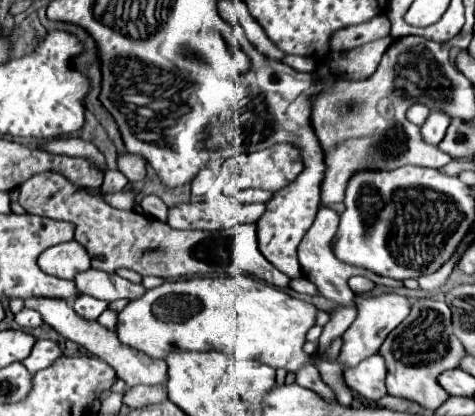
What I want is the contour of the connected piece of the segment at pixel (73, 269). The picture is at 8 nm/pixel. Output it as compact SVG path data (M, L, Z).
M71 240L71 242L63 242L47 248L39 256L37 263L40 269L49 275L63 280L73 280L79 272L91 266L91 258L87 250L83 250L83 246Z

